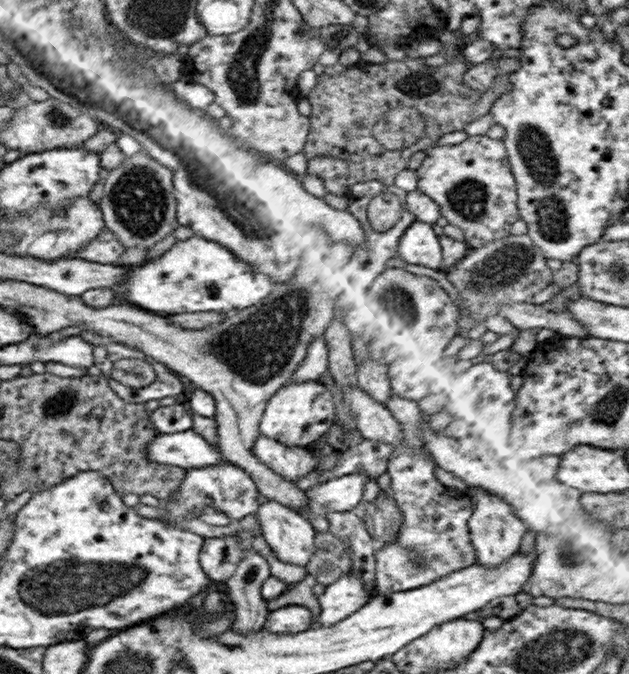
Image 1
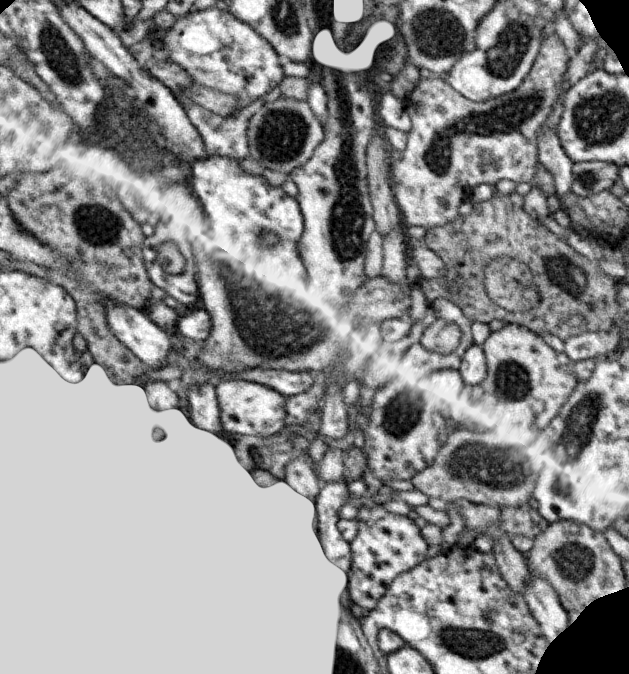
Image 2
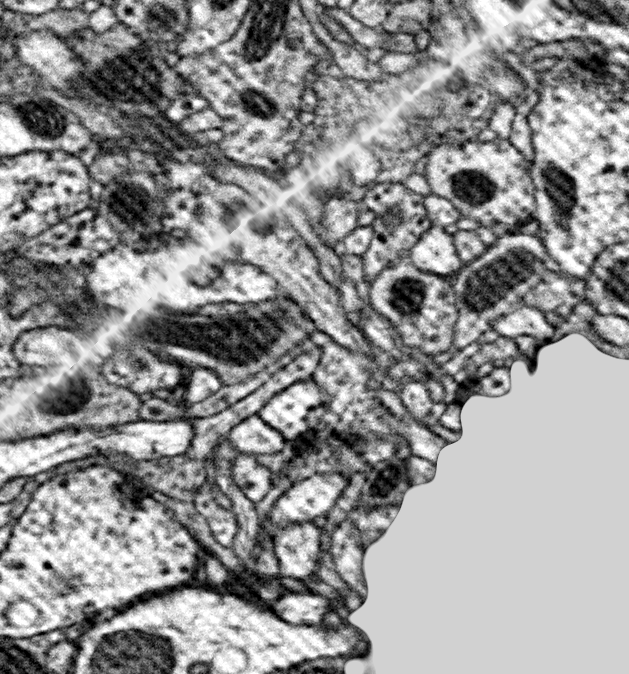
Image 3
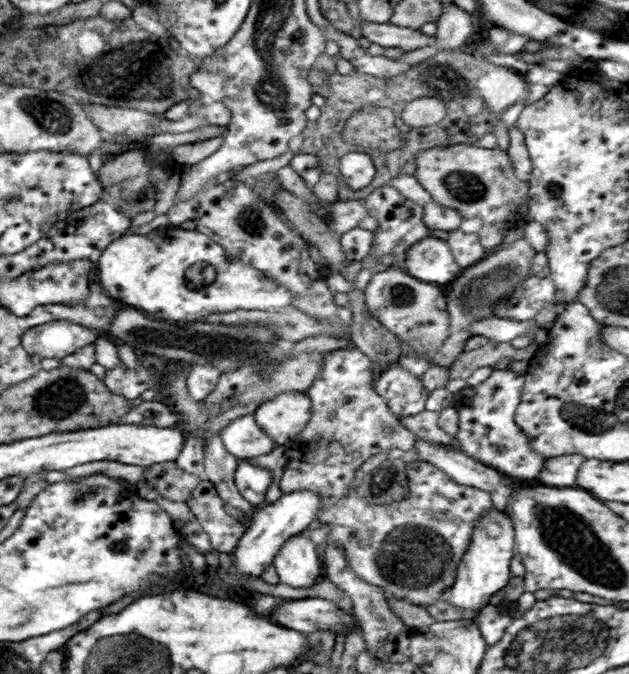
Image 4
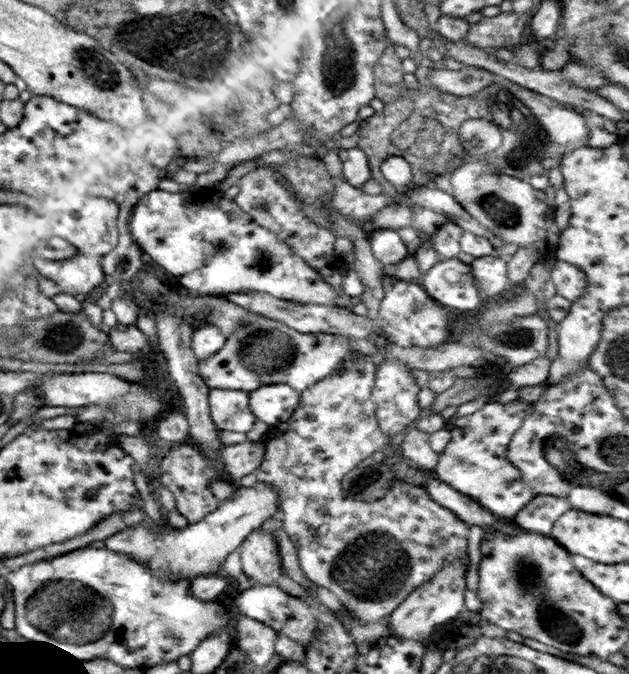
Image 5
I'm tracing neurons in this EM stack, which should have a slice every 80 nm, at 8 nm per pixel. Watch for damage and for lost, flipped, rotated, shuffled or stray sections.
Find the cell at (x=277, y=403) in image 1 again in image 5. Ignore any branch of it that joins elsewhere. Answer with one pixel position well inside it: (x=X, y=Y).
(x=276, y=403)

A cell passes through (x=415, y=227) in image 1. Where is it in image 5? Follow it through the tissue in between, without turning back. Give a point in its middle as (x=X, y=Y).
(x=451, y=283)

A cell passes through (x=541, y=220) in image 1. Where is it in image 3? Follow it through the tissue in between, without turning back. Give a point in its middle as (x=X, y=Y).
(x=604, y=137)

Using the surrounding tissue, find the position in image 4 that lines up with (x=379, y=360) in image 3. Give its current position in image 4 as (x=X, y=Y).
(x=373, y=365)

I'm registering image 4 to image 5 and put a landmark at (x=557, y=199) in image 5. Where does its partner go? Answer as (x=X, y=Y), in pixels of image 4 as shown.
(x=516, y=157)

